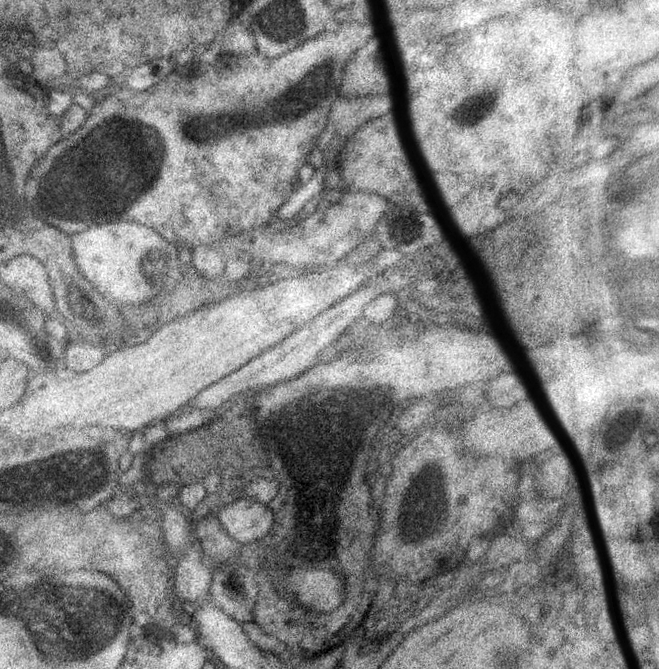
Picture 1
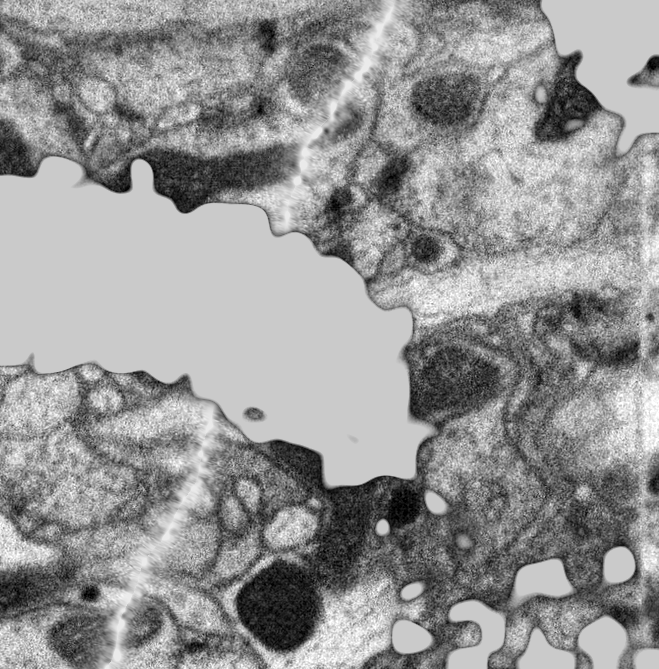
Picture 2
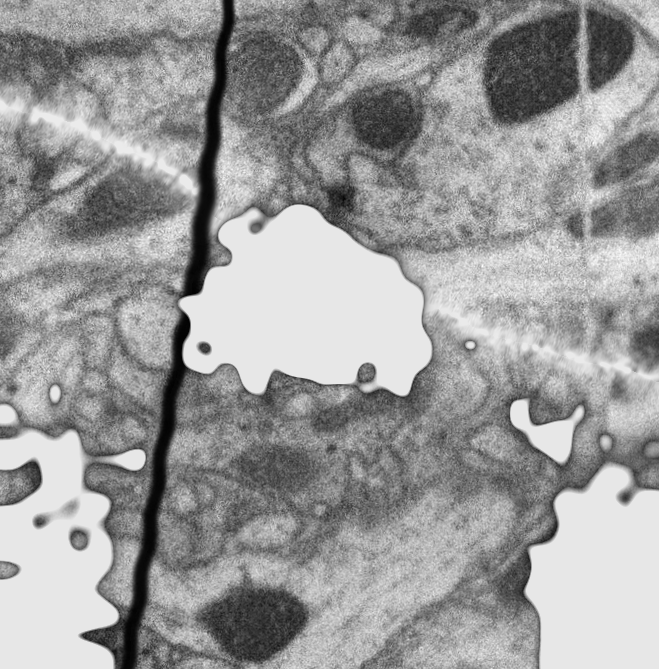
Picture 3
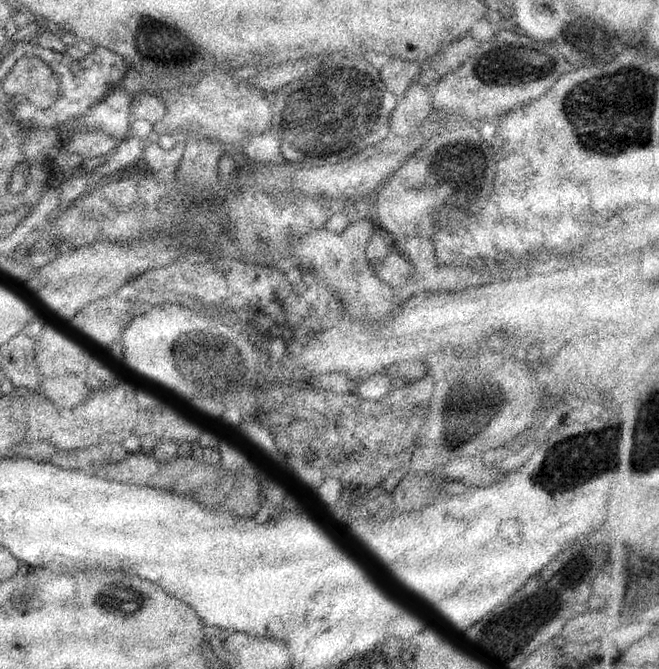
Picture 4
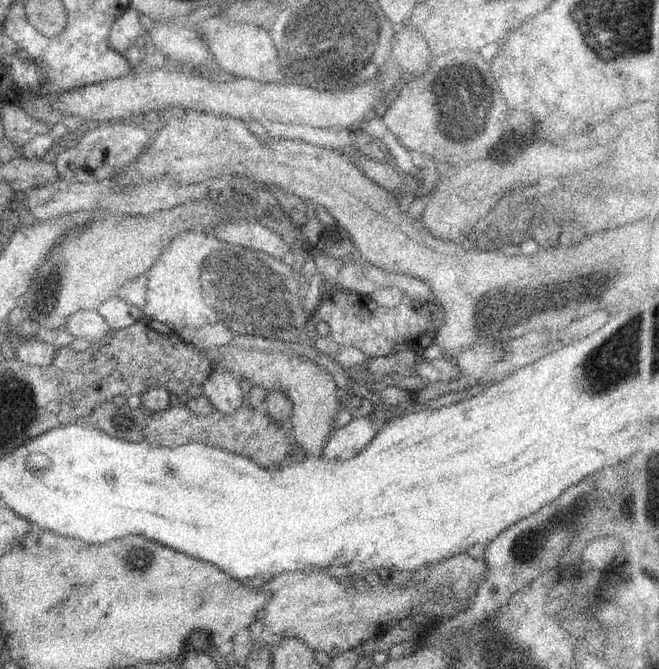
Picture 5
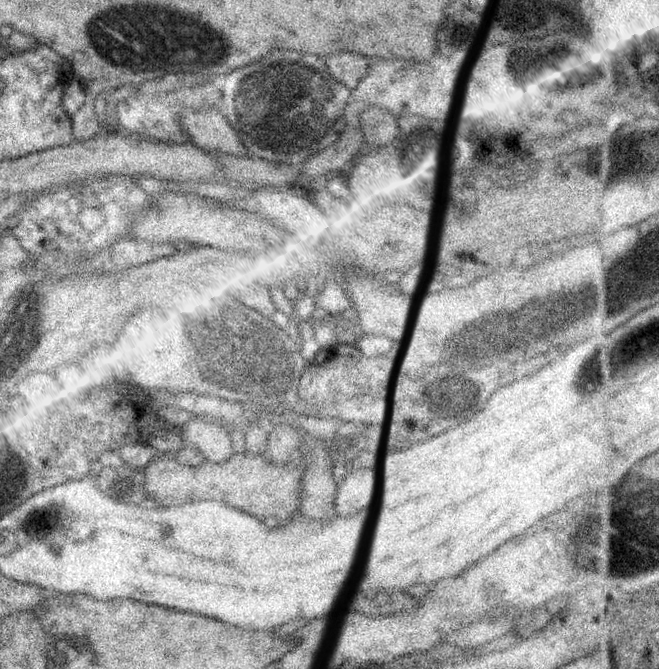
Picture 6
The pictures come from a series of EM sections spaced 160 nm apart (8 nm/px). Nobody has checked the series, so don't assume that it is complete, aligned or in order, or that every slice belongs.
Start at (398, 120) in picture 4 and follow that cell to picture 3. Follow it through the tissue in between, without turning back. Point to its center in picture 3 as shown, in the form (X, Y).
(339, 61)

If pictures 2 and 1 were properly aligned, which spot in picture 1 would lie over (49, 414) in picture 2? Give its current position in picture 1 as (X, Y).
(20, 379)

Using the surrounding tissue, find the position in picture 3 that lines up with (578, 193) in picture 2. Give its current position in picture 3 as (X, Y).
(520, 200)

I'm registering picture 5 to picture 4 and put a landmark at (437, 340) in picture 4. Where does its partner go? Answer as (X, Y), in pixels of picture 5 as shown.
(455, 253)

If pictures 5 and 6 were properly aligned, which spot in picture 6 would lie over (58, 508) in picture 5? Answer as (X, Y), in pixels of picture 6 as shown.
(44, 573)

